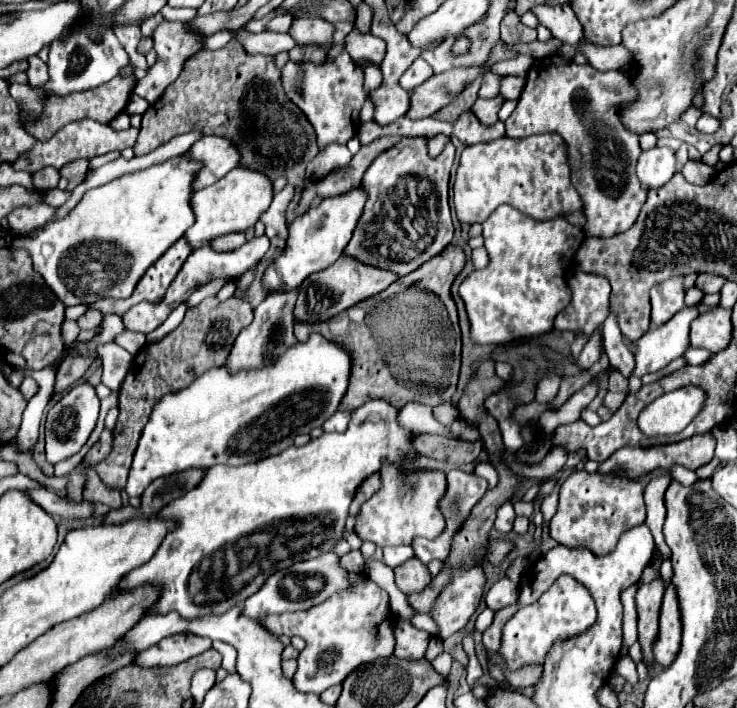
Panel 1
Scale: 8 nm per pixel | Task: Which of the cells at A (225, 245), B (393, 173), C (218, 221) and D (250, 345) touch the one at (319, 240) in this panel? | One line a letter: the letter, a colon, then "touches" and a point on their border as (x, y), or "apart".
A: apart
B: touches (358, 219)
C: apart
D: touches (282, 290)

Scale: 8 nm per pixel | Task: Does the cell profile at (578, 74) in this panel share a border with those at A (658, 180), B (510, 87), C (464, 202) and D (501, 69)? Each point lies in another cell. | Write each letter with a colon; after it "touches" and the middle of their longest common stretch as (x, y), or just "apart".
A: touches (636, 173)
B: touches (523, 88)
C: touches (567, 153)
D: touches (530, 67)

